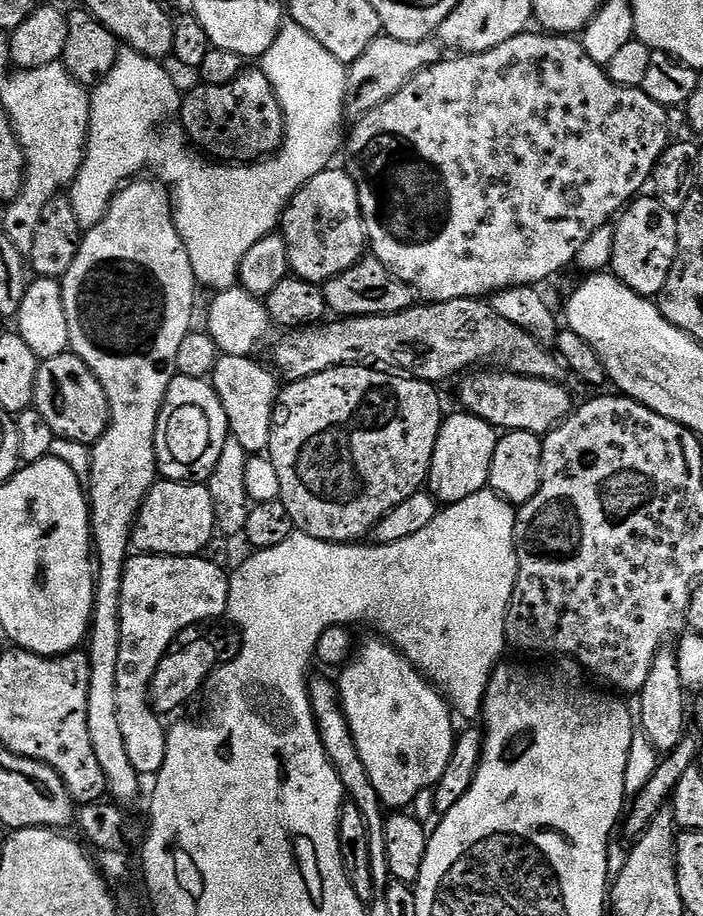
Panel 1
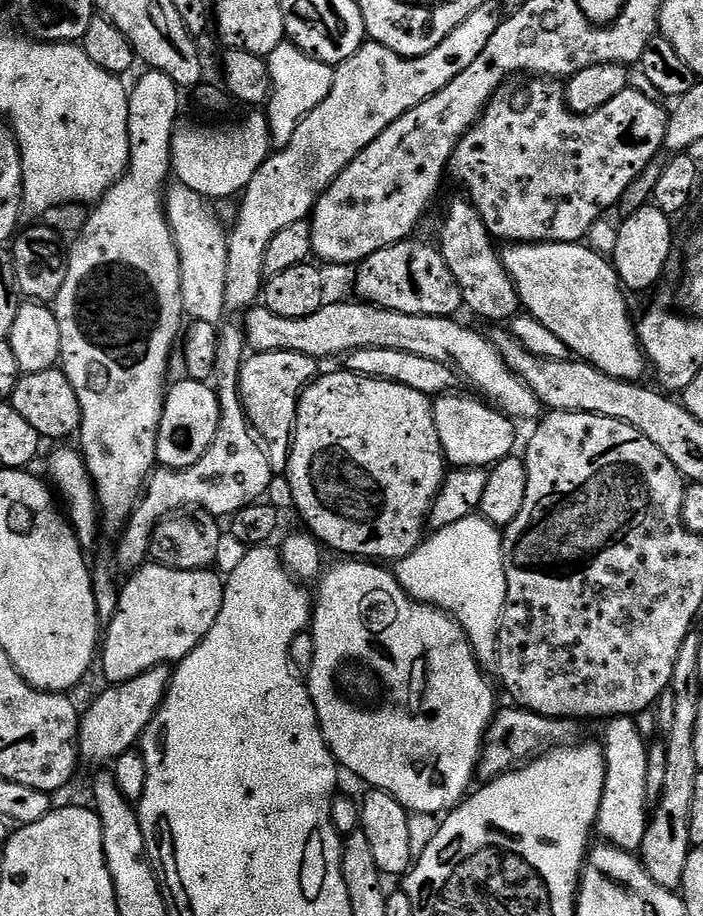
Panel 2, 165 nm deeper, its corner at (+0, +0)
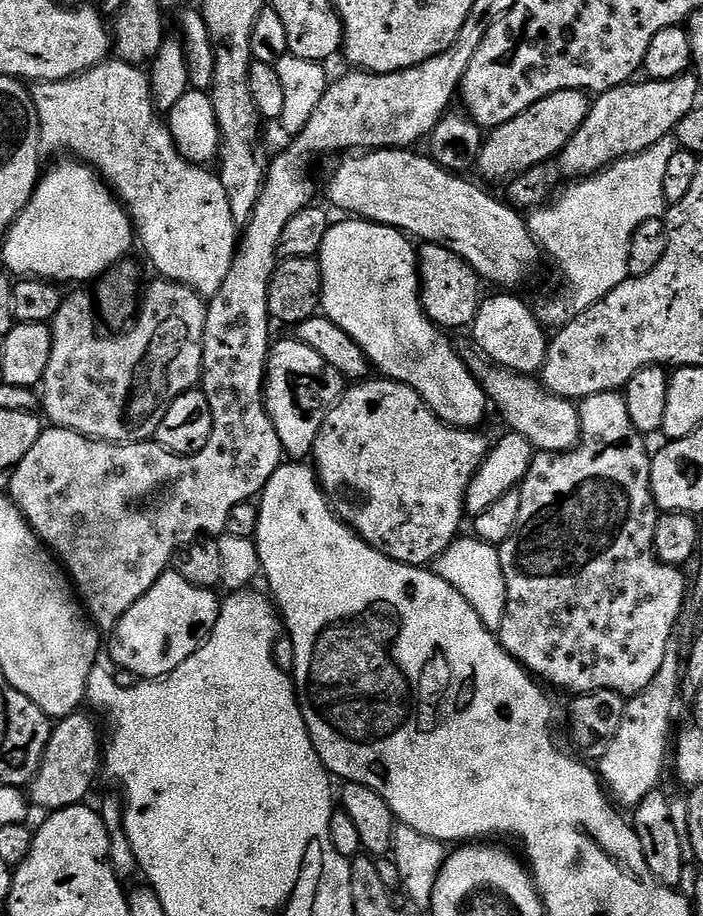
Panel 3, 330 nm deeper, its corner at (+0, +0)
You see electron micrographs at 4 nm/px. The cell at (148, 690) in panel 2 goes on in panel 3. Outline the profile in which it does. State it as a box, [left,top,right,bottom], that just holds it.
[30,710,102,813]

